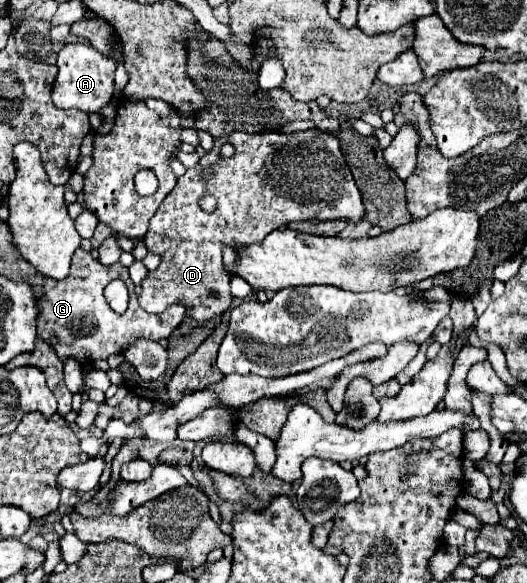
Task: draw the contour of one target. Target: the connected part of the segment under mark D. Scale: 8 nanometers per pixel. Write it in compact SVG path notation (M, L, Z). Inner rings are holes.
M320 130L254 136L246 132L232 132L228 136L216 138L214 150L206 152L206 156L200 158L200 162L194 168L186 170L186 174L178 178L174 190L162 200L158 212L150 220L150 228L142 240L146 250L158 254L162 262L154 272L148 272L146 280L140 284L142 286L142 294L138 296L140 306L150 314L162 314L168 306L176 302L184 304L186 314L178 326L178 330L184 336L190 334L194 328L202 326L206 320L212 320L214 316L224 313L230 308L233 297L230 292L231 276L223 268L222 244L234 246L236 242L242 244L262 242L266 234L288 224L290 210L306 210L310 212L308 218L322 222L346 220L350 224L360 224L364 220L364 204L360 190L356 188L356 182L340 152L340 144L332 134L324 134ZM222 144L234 146L236 152L232 158L220 160ZM210 166L214 168L214 174L208 180L204 180L202 172ZM204 192L210 192L218 198L218 208L212 214L202 212L198 206L198 198Z

